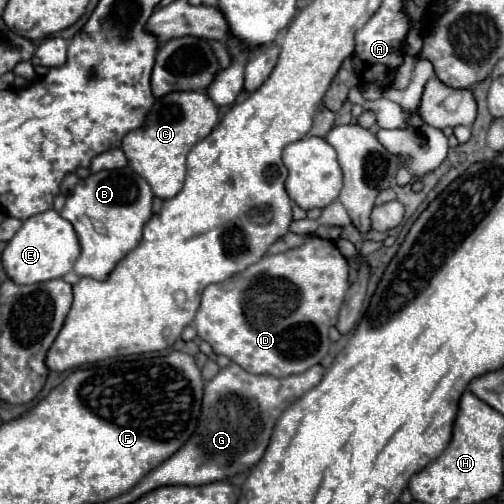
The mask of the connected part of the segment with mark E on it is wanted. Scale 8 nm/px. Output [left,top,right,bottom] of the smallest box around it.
[1,210,81,284]

